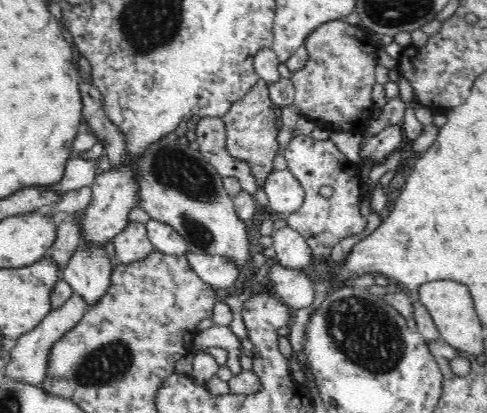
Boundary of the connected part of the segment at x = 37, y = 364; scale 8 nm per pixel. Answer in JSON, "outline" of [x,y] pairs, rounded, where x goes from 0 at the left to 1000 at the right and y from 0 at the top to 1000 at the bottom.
{"outline":[[[148,705],[138,724],[127,734],[127,741],[111,746],[57,804],[41,811],[33,838],[25,843],[21,881],[12,884],[12,908],[27,910],[27,920],[43,920],[57,930],[84,935],[90,920],[90,901],[94,901],[97,860],[101,857],[111,833],[127,821],[127,814],[160,787],[168,775],[170,763],[179,755],[172,714],[160,712],[158,705]]]}

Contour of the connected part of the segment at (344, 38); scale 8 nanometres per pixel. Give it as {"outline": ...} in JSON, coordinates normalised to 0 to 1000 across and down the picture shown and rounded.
{"outline":[[[710,46],[655,56],[624,92],[630,145],[598,179],[606,213],[604,254],[616,274],[653,303],[684,317],[737,324],[766,286],[764,213],[772,203],[778,114],[745,63],[721,61]]]}

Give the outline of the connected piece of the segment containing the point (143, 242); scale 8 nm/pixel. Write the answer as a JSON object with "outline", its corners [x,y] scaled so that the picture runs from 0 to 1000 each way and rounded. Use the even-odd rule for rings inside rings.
{"outline":[[[265,528],[228,584],[234,593],[236,625],[248,627],[255,637],[298,622],[304,608],[316,603],[304,576],[300,547]]]}

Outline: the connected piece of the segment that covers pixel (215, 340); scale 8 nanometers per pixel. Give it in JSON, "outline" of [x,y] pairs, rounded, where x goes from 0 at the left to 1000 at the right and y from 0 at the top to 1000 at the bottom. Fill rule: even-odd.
{"outline":[[[425,777],[417,801],[400,814],[396,840],[405,850],[417,852],[425,843],[458,843],[470,855],[464,884],[480,908],[493,908],[499,901],[493,862],[511,860],[501,855],[497,831],[489,818],[480,818],[478,804],[468,797],[454,799],[439,792]]]}

